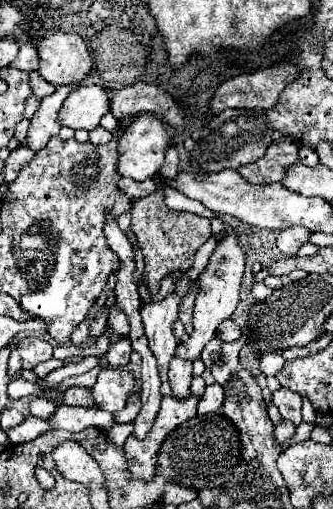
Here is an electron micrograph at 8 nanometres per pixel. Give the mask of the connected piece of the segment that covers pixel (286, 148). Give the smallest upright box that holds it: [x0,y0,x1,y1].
[238,137,300,185]

